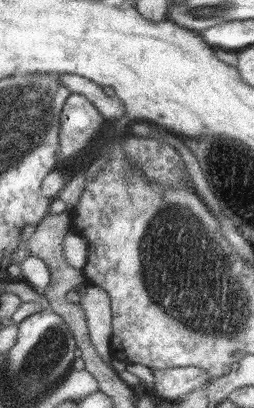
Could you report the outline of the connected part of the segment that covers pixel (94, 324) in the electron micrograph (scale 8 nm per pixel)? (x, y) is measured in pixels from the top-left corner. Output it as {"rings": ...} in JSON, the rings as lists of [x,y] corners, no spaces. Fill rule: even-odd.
{"rings":[[[87,283],[86,291],[82,296],[80,304],[85,310],[87,329],[90,331],[92,344],[96,347],[97,353],[100,353],[103,361],[112,367],[112,309],[109,294],[101,287]]]}

